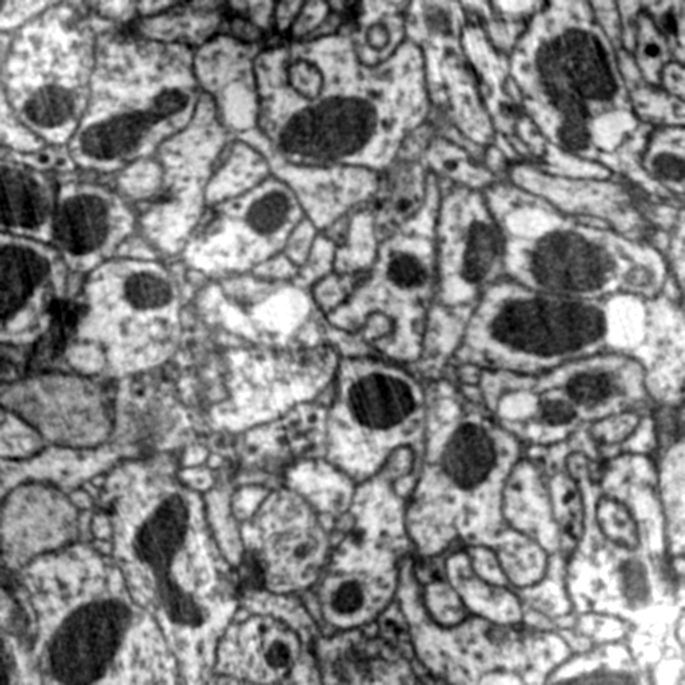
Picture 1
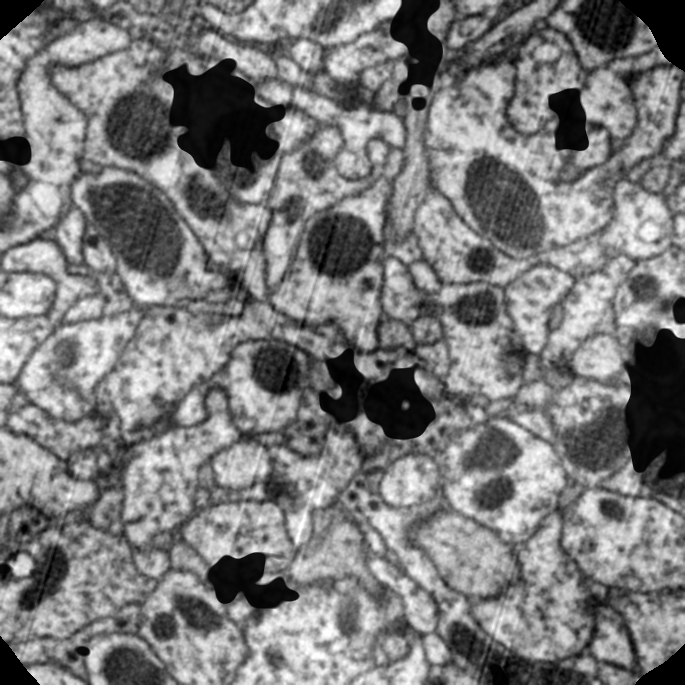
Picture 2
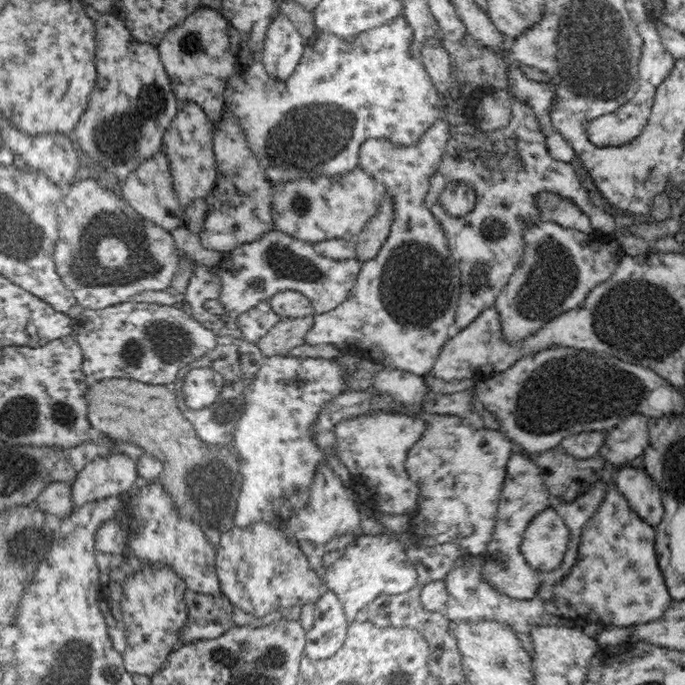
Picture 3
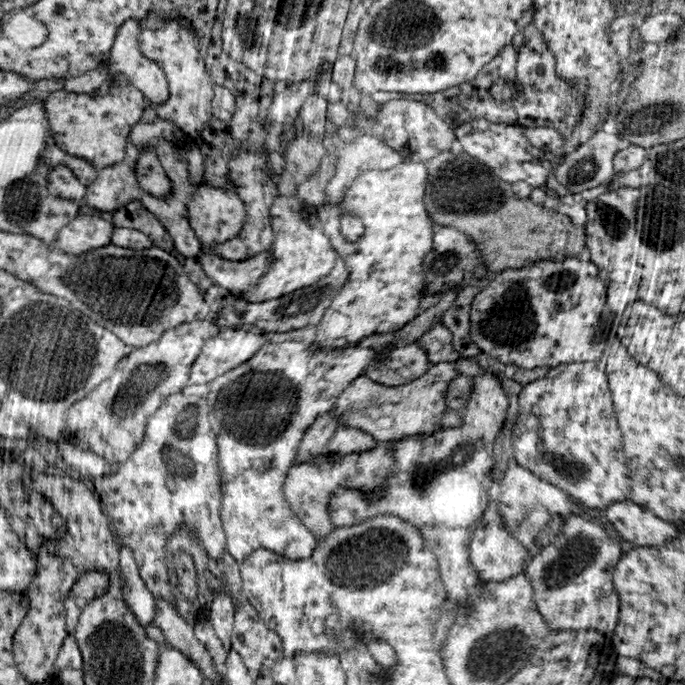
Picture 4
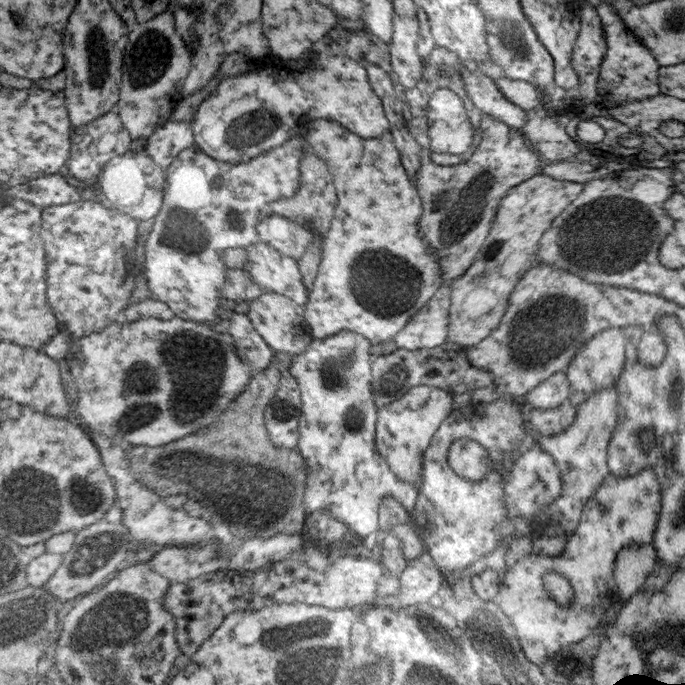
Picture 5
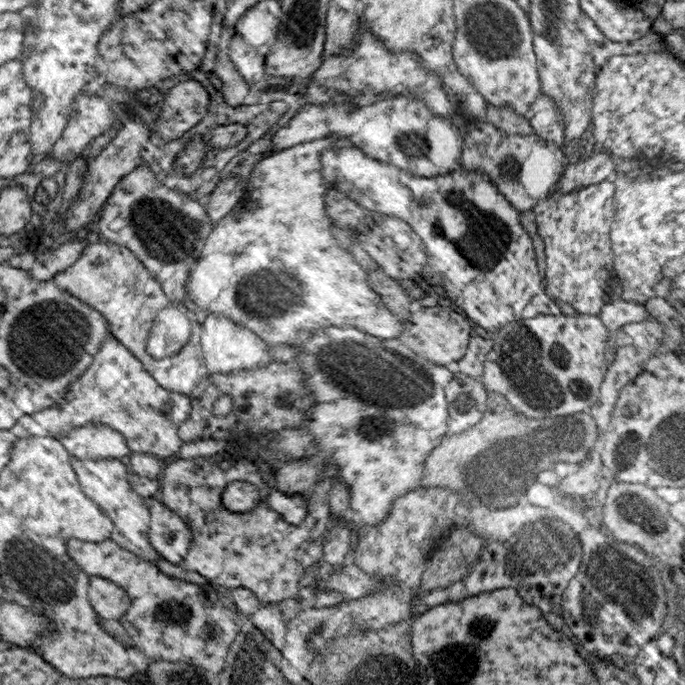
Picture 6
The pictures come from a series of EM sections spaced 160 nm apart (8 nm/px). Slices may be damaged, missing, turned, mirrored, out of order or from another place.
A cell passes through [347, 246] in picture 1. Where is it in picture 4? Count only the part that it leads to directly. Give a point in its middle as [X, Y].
[398, 410]

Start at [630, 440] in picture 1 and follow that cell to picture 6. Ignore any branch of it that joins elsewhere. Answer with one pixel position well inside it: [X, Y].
[102, 442]

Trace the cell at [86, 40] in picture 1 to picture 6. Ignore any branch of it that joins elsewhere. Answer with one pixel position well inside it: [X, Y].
[644, 105]

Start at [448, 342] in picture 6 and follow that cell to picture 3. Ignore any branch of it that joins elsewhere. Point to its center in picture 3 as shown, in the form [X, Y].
[290, 305]

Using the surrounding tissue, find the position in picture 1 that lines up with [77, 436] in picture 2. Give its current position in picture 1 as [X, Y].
[464, 579]

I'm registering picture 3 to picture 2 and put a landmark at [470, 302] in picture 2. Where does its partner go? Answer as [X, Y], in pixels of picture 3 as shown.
[283, 245]

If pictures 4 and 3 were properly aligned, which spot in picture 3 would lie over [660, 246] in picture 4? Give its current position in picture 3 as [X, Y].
[20, 394]

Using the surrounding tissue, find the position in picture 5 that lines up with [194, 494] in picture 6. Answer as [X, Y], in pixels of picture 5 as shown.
[499, 443]

